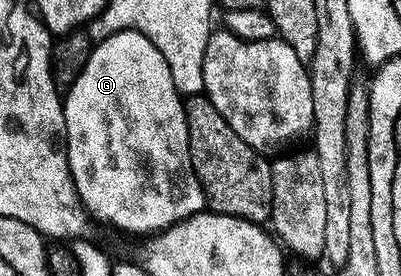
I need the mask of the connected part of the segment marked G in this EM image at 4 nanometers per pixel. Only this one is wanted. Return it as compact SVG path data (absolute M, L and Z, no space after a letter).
M138 32L116 33L106 40L99 42L92 50L91 59L83 73L75 83L70 86L72 105L70 101L70 130L68 133L68 163L76 185L80 204L91 216L98 216L100 220L124 233L146 233L153 235L163 232L174 225L190 220L192 216L205 212L208 206L208 196L200 182L199 176L192 166L190 131L188 130L185 98L174 87L173 76L170 75L169 64L165 56Z

